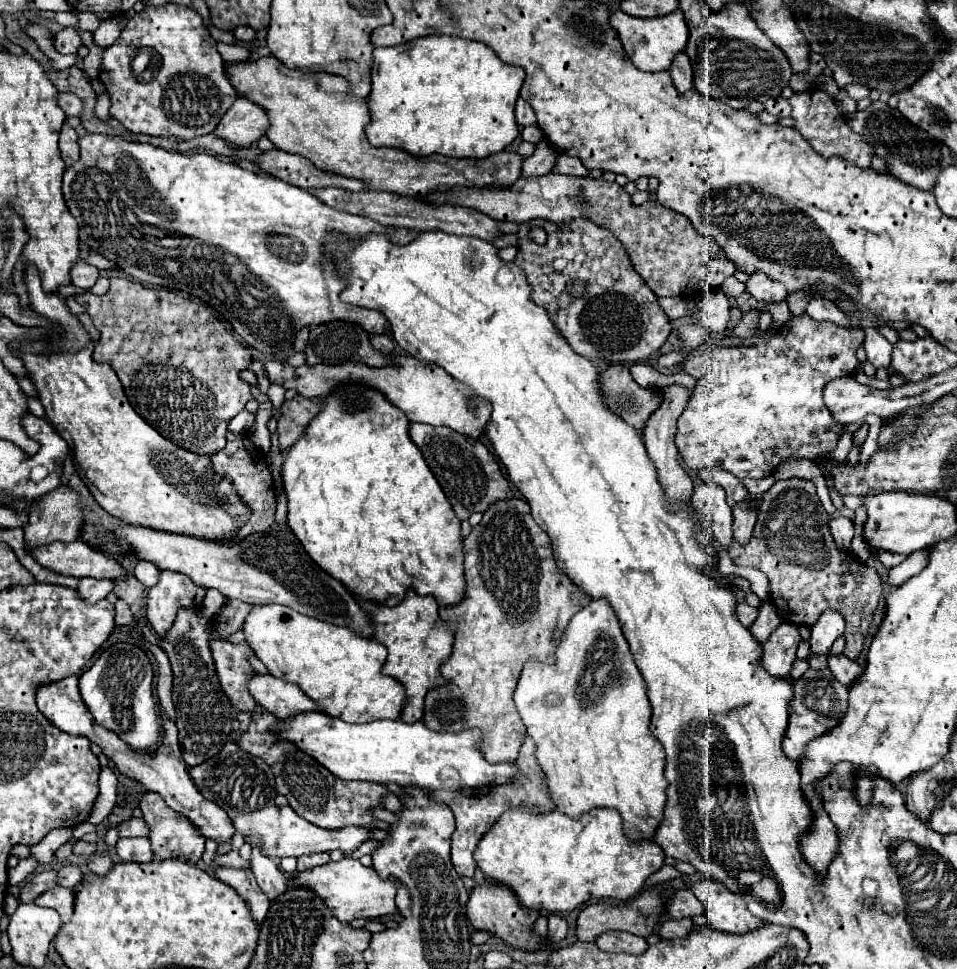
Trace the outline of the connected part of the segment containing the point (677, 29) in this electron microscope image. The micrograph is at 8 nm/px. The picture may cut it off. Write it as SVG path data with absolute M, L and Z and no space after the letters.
M679 9L669 13L669 15L653 17L653 19L639 19L639 17L625 15L623 11L615 11L609 15L609 23L617 31L627 57L641 71L665 71L665 69L669 69L673 57L685 49L687 39L689 39L689 29L687 29L685 17Z

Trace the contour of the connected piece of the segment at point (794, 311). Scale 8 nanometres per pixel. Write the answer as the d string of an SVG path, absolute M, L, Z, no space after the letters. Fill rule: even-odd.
M797 291L797 293L791 293L791 295L787 297L791 315L793 315L793 317L803 315L803 313L805 313L805 305L809 303L809 299L811 299L811 293L809 293L809 291Z

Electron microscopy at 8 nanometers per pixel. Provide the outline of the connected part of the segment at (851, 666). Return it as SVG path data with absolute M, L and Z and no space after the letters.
M829 653L827 655L827 667L833 673L833 677L847 687L861 675L861 667L855 661L847 659L843 653L841 655L831 655Z

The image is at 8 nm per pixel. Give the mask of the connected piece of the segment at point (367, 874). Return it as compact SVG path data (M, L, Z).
M349 857L341 861L329 861L327 865L313 867L309 871L301 871L291 881L293 887L311 887L311 891L323 899L323 903L333 911L333 917L341 919L343 923L351 923L353 919L361 917L383 917L397 913L395 907L395 893L397 887L393 881L383 881L373 867L363 867L359 861Z

